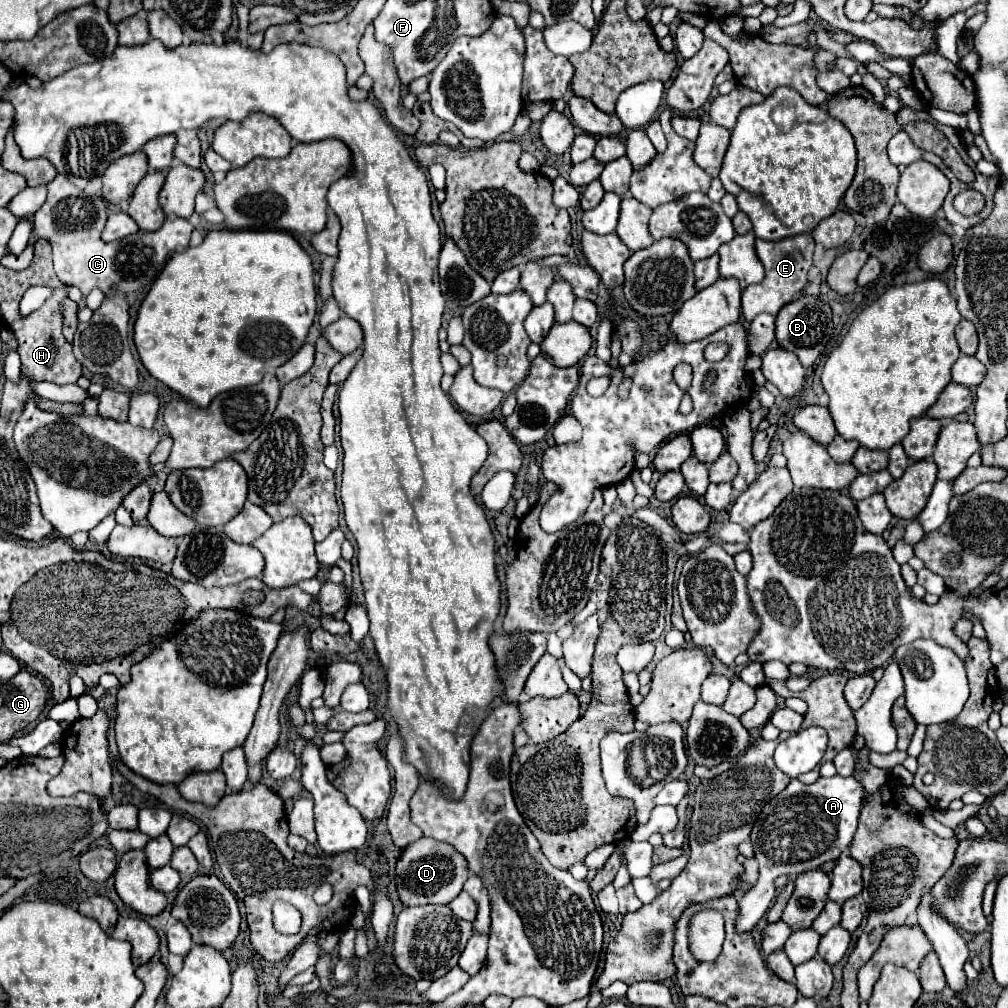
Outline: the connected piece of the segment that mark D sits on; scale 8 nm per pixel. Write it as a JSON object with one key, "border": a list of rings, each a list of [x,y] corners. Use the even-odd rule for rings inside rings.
{"border":[[[419,838],[409,844],[395,868],[395,882],[399,898],[405,906],[423,906],[423,904],[449,904],[463,890],[465,880],[469,878],[469,866],[463,854],[447,842],[433,838]]]}

